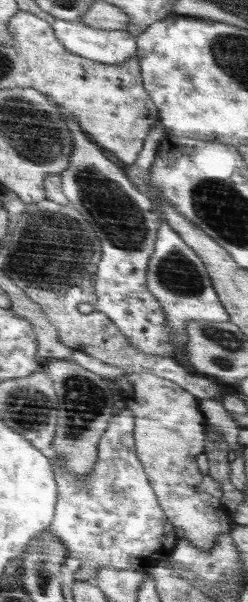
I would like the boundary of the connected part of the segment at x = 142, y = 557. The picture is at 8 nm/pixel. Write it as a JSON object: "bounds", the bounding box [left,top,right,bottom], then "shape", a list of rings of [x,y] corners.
{"bounds":[50,407,179,581],"shape":[[[125,407],[117,411],[111,417],[107,429],[101,435],[98,443],[97,461],[90,475],[84,479],[72,479],[68,475],[68,469],[63,466],[63,459],[53,459],[53,471],[57,472],[59,486],[59,499],[57,499],[57,519],[53,518],[50,523],[55,531],[55,536],[68,548],[67,555],[81,560],[81,567],[73,573],[69,581],[95,579],[97,566],[101,564],[114,568],[128,570],[147,570],[162,560],[168,558],[179,542],[176,527],[169,521],[167,513],[161,509],[155,492],[145,476],[140,456],[137,455],[135,437],[135,416],[132,411]]]}

